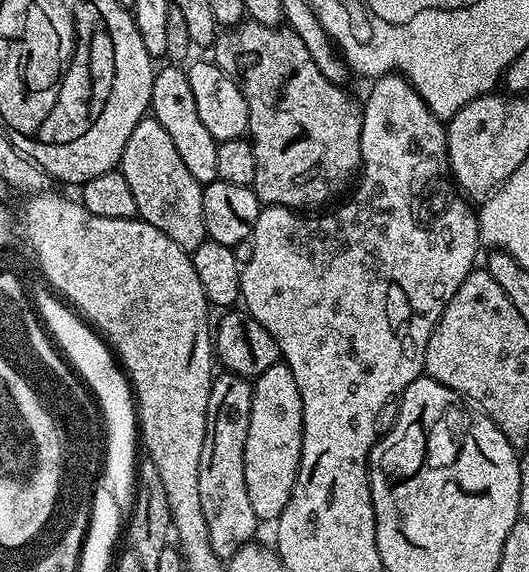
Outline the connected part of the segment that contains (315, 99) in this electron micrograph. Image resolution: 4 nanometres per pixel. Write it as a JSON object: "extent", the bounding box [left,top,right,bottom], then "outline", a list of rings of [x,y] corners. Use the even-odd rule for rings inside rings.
{"extent":[213,21,361,209],"outline":[[[254,21],[236,23],[234,27],[224,30],[213,44],[213,59],[220,69],[225,72],[232,70],[231,55],[239,55],[240,65],[247,67],[243,71],[241,86],[249,109],[249,138],[253,153],[257,153],[257,177],[253,190],[263,205],[292,209],[319,207],[322,203],[329,202],[342,189],[351,170],[354,167],[356,170],[361,163],[361,131],[331,131],[331,123],[339,119],[339,107],[343,107],[343,97],[348,92],[338,83],[323,83],[323,79],[319,79],[321,69],[315,71],[316,67],[307,63],[309,49],[303,51],[304,47],[305,41],[301,41],[301,37],[290,27],[270,27]],[[283,91],[287,91],[287,99],[291,99],[291,103],[279,103],[279,99],[283,99]],[[323,99],[327,99],[327,115],[323,115],[323,111],[287,111],[287,107],[319,107]]]}

